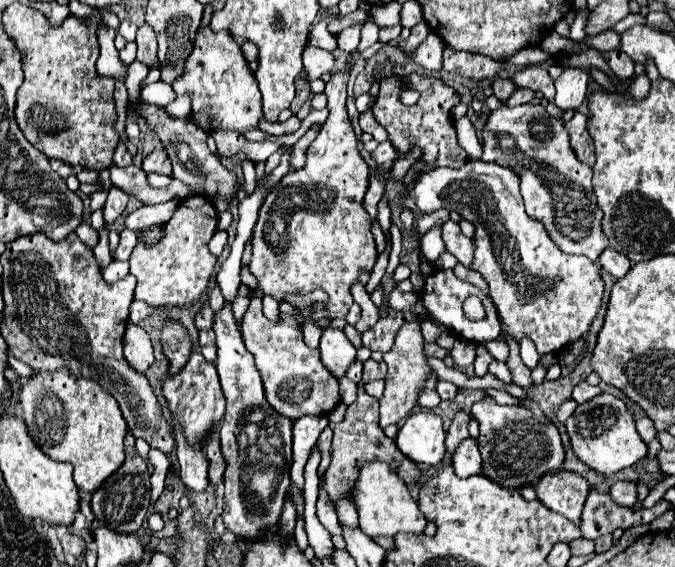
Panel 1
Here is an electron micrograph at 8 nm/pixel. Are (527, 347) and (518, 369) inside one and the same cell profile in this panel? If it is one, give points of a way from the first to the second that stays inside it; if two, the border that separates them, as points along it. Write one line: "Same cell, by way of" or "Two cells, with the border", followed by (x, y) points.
Two cells, with the border (520, 343), (520, 355), (523, 364), (525, 364), (525, 366), (527, 366), (529, 370), (532, 370)

